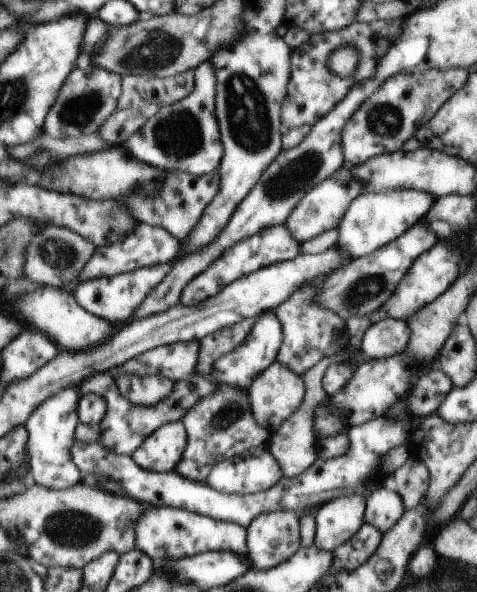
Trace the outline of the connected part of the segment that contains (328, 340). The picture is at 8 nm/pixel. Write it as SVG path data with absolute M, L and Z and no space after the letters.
M325 274L304 284L274 310L283 327L283 344L279 353L279 363L300 376L314 368L323 357L330 357L344 350L349 343L346 321L317 301L326 279Z

